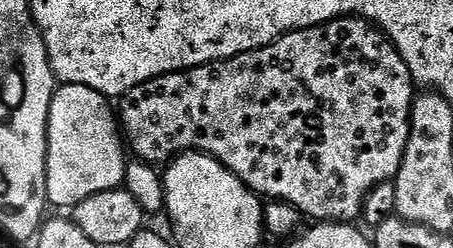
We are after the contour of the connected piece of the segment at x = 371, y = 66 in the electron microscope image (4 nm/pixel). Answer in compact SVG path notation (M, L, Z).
M337 17L334 21L326 21L324 25L317 27L294 29L291 33L276 39L272 45L231 57L228 61L211 61L207 65L180 69L178 73L166 73L157 79L149 79L123 94L117 105L117 117L121 122L122 136L130 152L132 149L135 152L132 154L138 160L148 163L160 163L159 161L167 163L181 153L192 151L207 153L213 159L220 161L226 169L233 171L233 175L237 175L237 179L241 179L241 183L249 186L254 193L258 193L260 198L289 203L298 213L303 214L304 218L315 223L324 221L355 223L360 220L369 191L373 191L373 187L381 183L394 181L399 173L405 147L409 143L411 104L415 102L416 96L417 86L411 77L409 67L405 67L405 59L401 59L387 34L361 17Z

